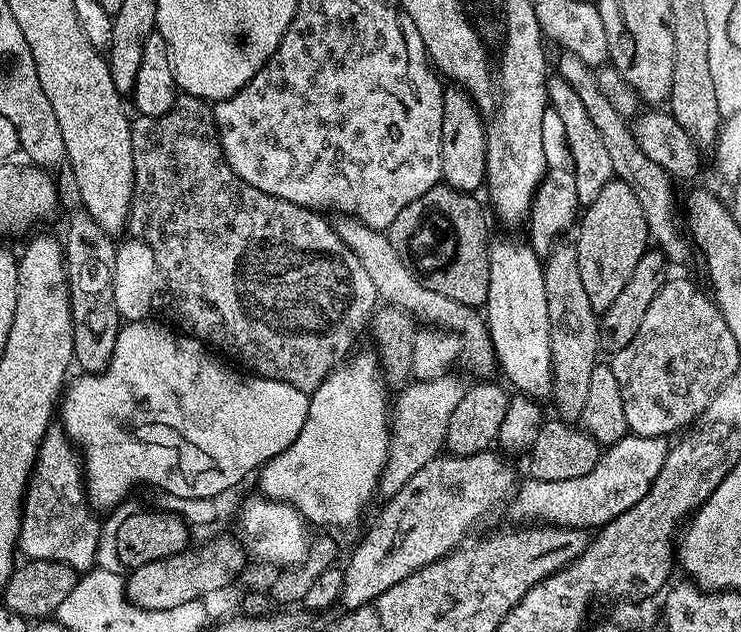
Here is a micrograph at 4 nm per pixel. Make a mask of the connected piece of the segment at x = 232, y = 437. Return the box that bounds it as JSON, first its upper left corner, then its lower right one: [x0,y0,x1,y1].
[58,318,309,509]

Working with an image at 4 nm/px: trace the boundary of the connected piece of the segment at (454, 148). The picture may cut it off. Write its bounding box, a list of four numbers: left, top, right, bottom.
[442,86,486,193]

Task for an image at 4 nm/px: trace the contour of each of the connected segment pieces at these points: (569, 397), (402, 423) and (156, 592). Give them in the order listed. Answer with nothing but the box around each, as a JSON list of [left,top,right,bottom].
[[543,242,602,422],[378,374,465,497],[127,536,245,612]]

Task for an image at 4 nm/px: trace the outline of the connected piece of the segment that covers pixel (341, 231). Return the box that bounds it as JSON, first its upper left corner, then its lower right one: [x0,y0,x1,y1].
[335,215,497,378]

